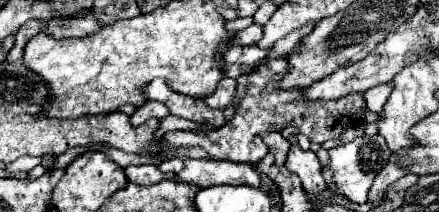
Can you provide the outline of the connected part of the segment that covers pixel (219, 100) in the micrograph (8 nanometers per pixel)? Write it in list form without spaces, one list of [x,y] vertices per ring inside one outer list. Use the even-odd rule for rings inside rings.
[[[224,78],[224,80],[218,84],[216,92],[210,94],[210,96],[206,96],[204,102],[206,102],[210,108],[222,108],[222,110],[232,108],[232,106],[234,106],[234,100],[236,100],[236,86],[238,86],[238,84],[236,84],[234,78]]]

